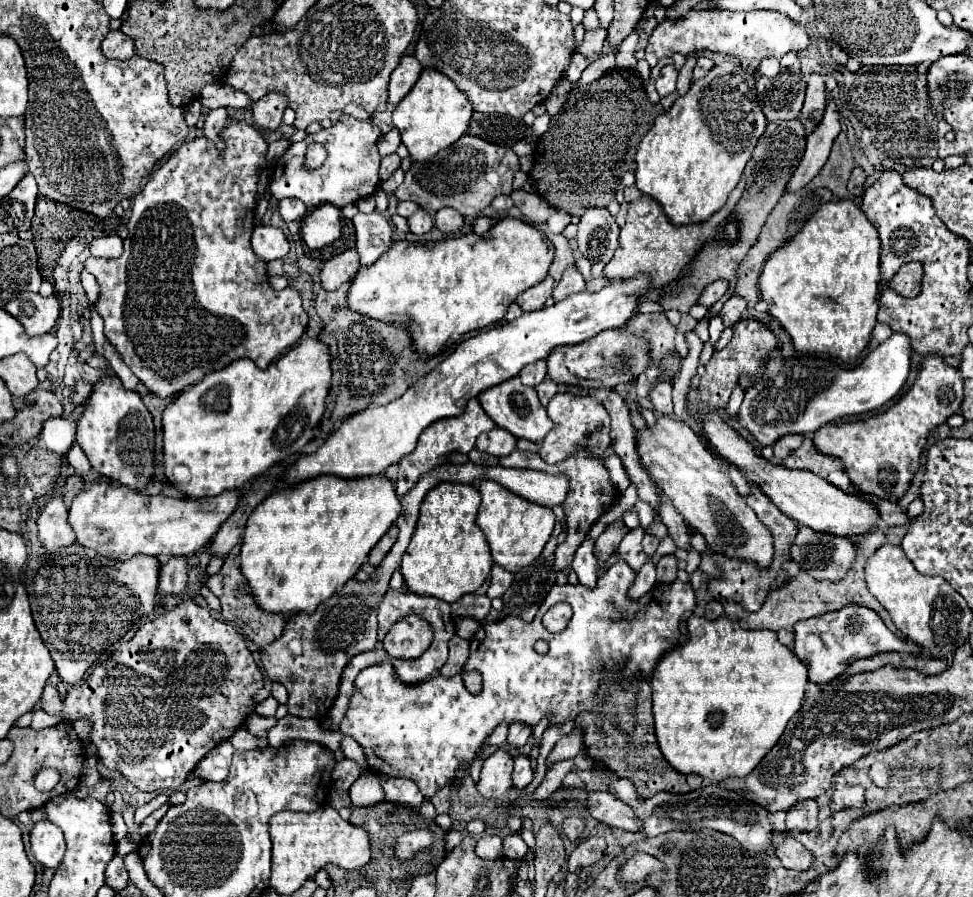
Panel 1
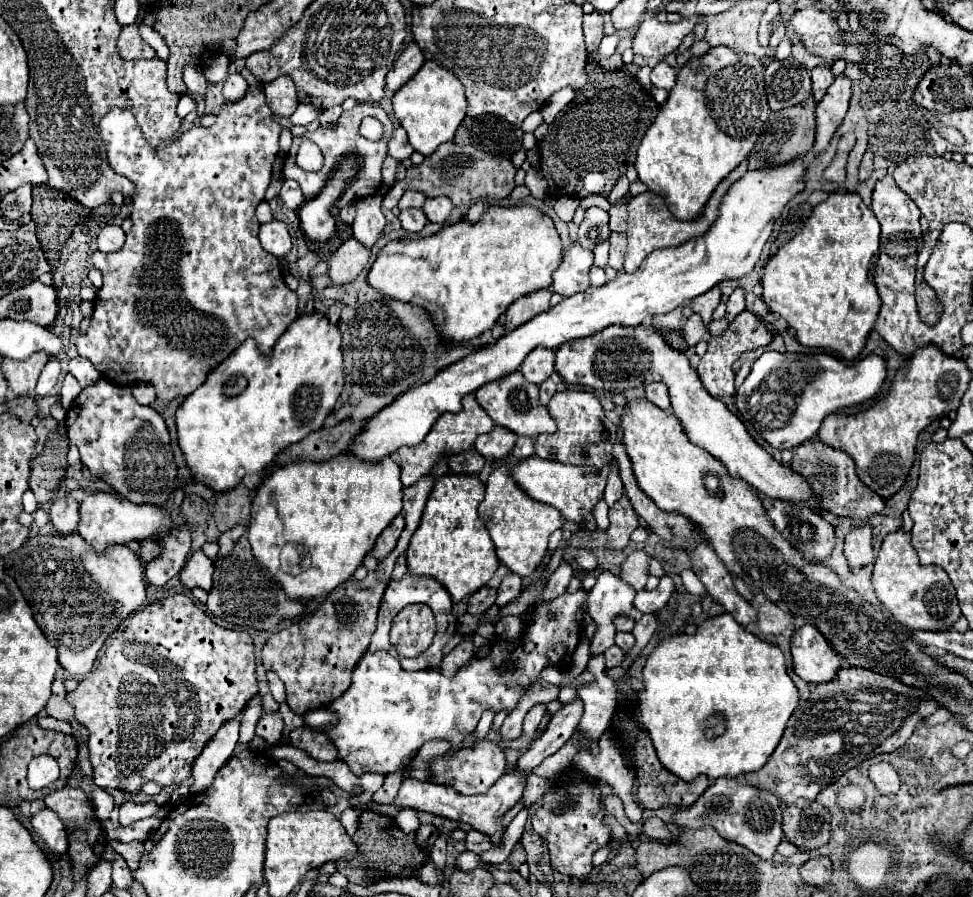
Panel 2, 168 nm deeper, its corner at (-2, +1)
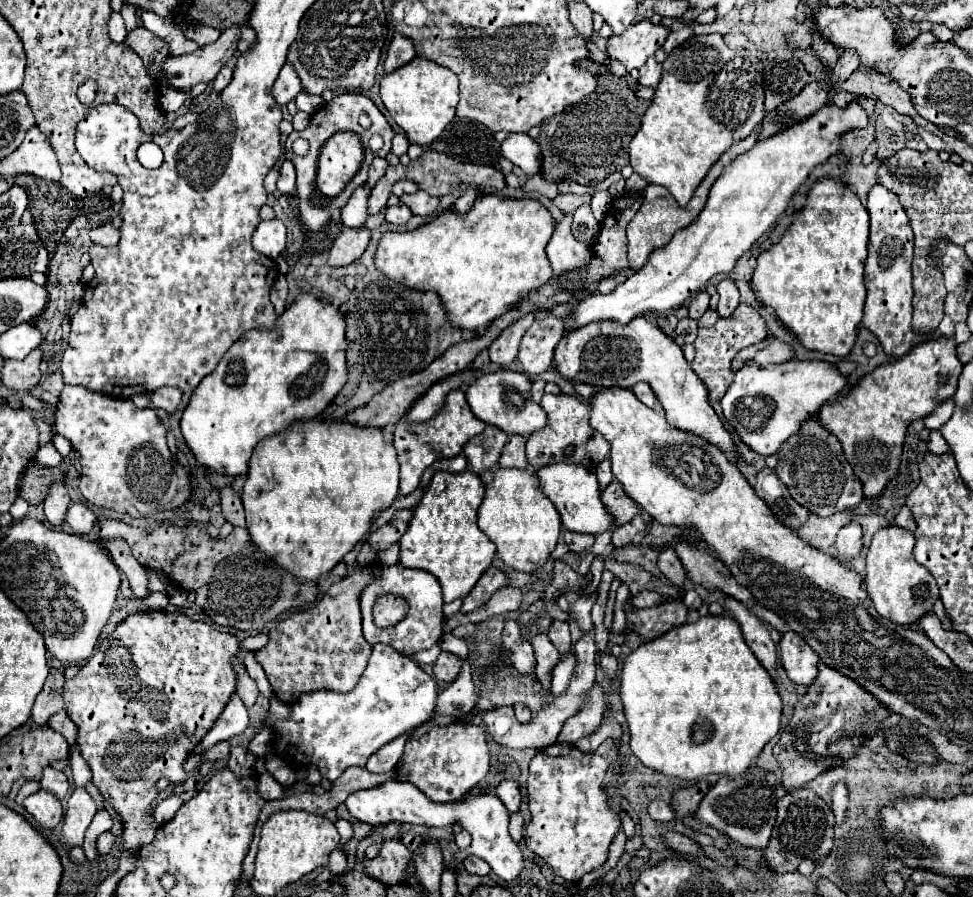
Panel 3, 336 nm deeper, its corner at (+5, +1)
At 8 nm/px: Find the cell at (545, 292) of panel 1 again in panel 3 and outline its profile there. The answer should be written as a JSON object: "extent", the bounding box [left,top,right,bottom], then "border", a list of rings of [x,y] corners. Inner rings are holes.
{"extent":[489,312,535,366],"border":[[[529,312],[529,314],[523,314],[517,322],[509,324],[505,330],[501,330],[501,334],[489,346],[489,356],[491,356],[493,364],[507,366],[517,356],[521,338],[529,330],[533,320],[535,320],[535,312]]]}

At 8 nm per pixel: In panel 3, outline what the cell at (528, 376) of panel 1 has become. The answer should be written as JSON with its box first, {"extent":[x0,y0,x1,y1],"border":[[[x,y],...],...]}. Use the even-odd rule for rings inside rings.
{"extent":[517,314,563,376],"border":[[[545,314],[533,322],[533,326],[525,332],[517,354],[525,374],[539,376],[551,366],[553,350],[561,340],[563,330],[563,322],[553,314]]]}

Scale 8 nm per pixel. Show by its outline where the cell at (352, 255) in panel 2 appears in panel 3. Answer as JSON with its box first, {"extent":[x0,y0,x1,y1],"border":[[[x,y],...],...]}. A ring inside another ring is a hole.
{"extent":[327,228,371,266],"border":[[[345,228],[335,238],[335,242],[329,250],[327,264],[329,266],[347,266],[347,264],[359,260],[369,244],[369,238],[371,238],[371,232],[367,228],[361,228],[361,230]]]}

